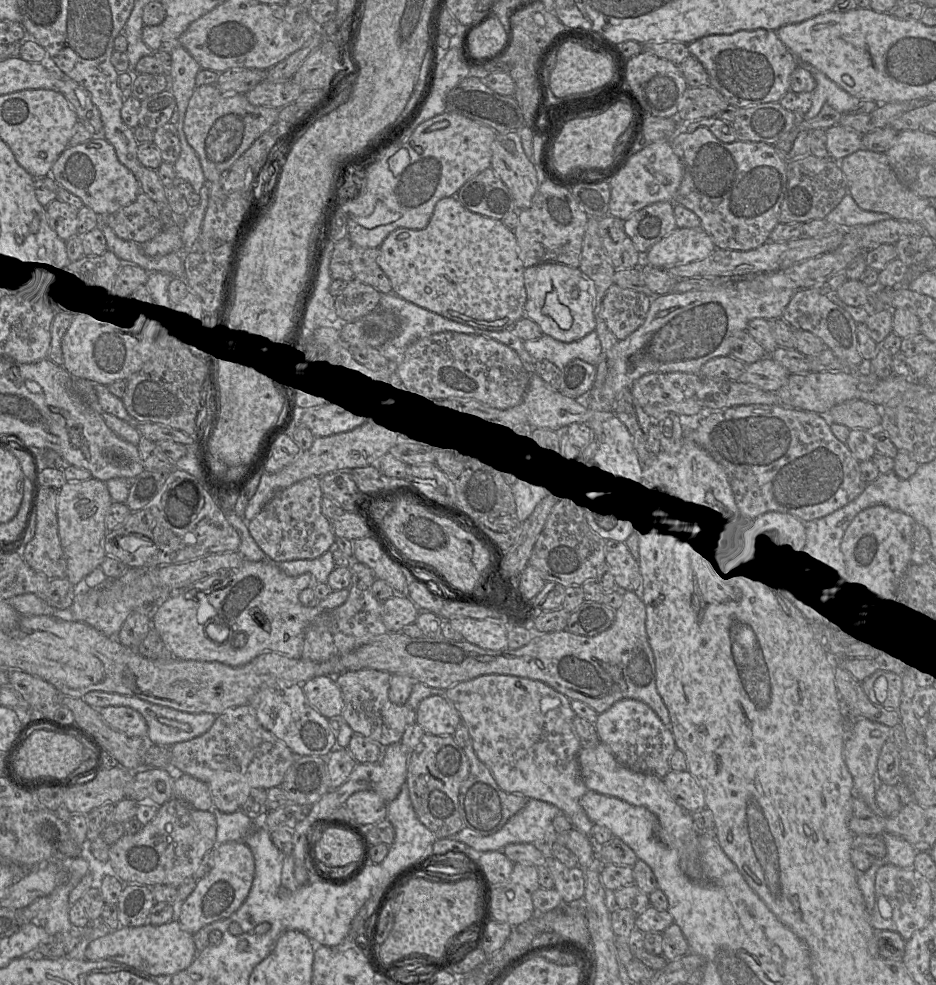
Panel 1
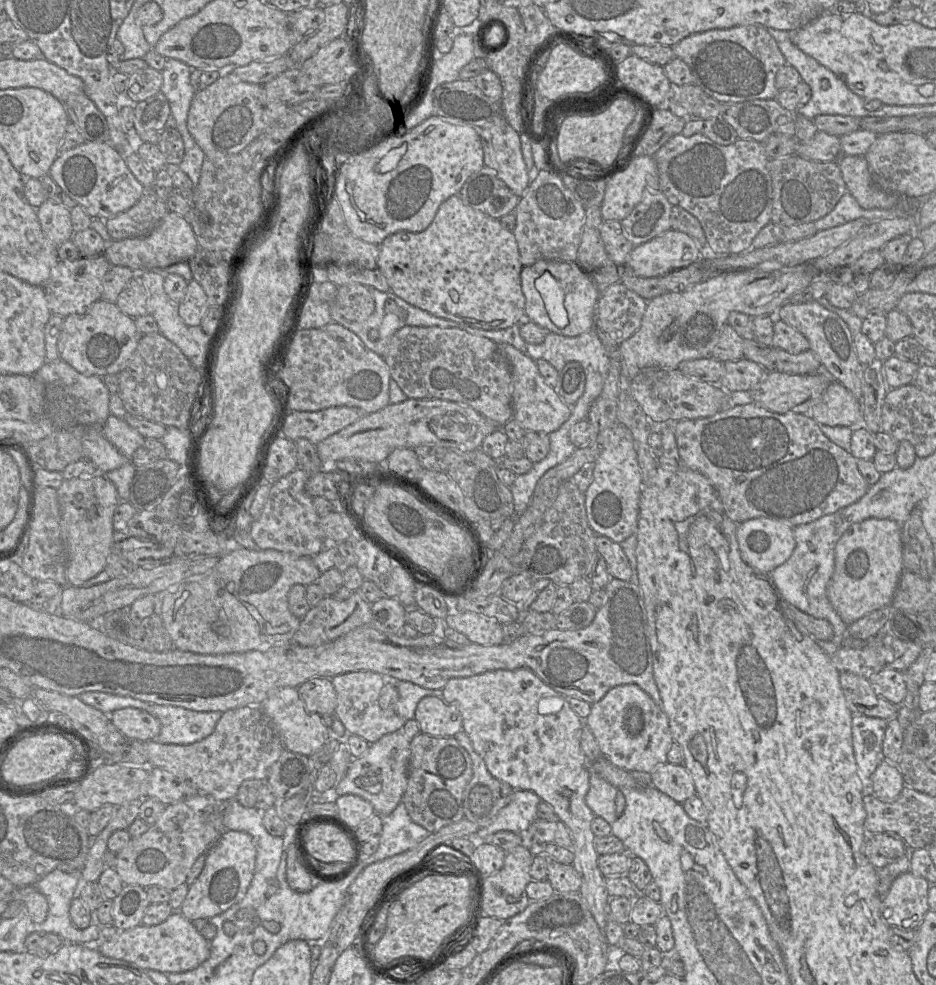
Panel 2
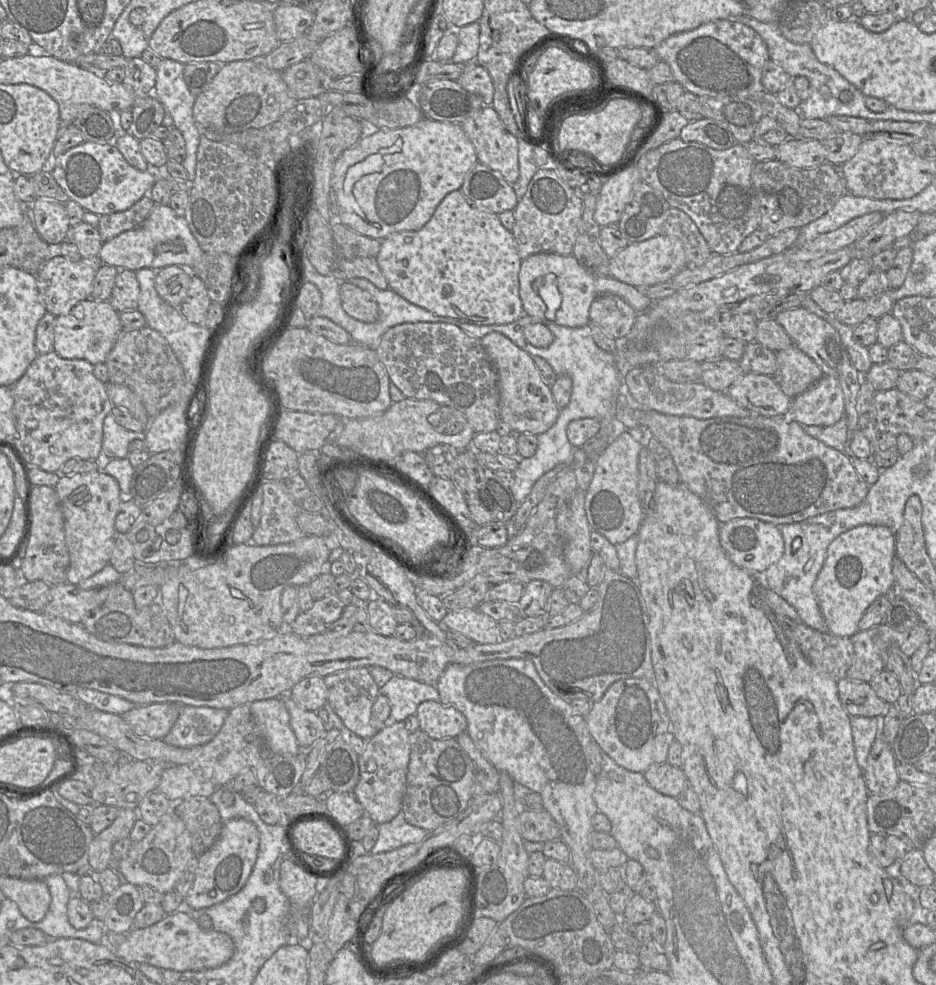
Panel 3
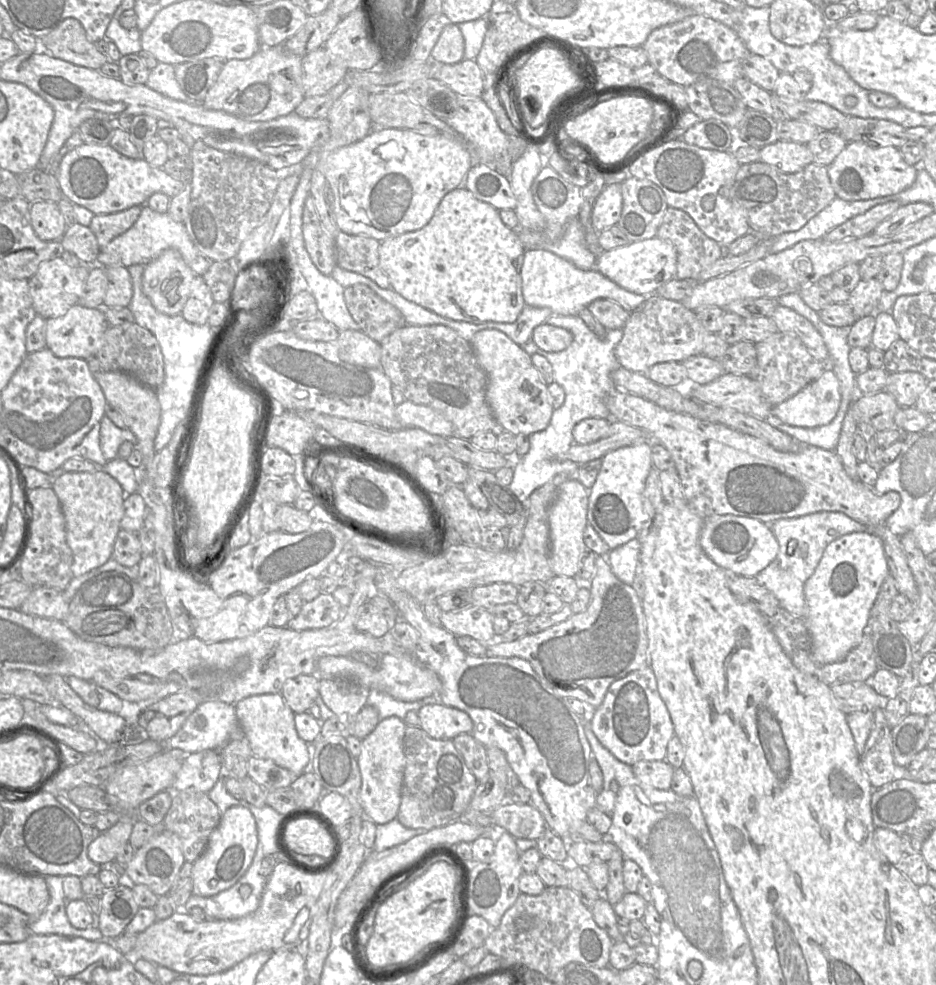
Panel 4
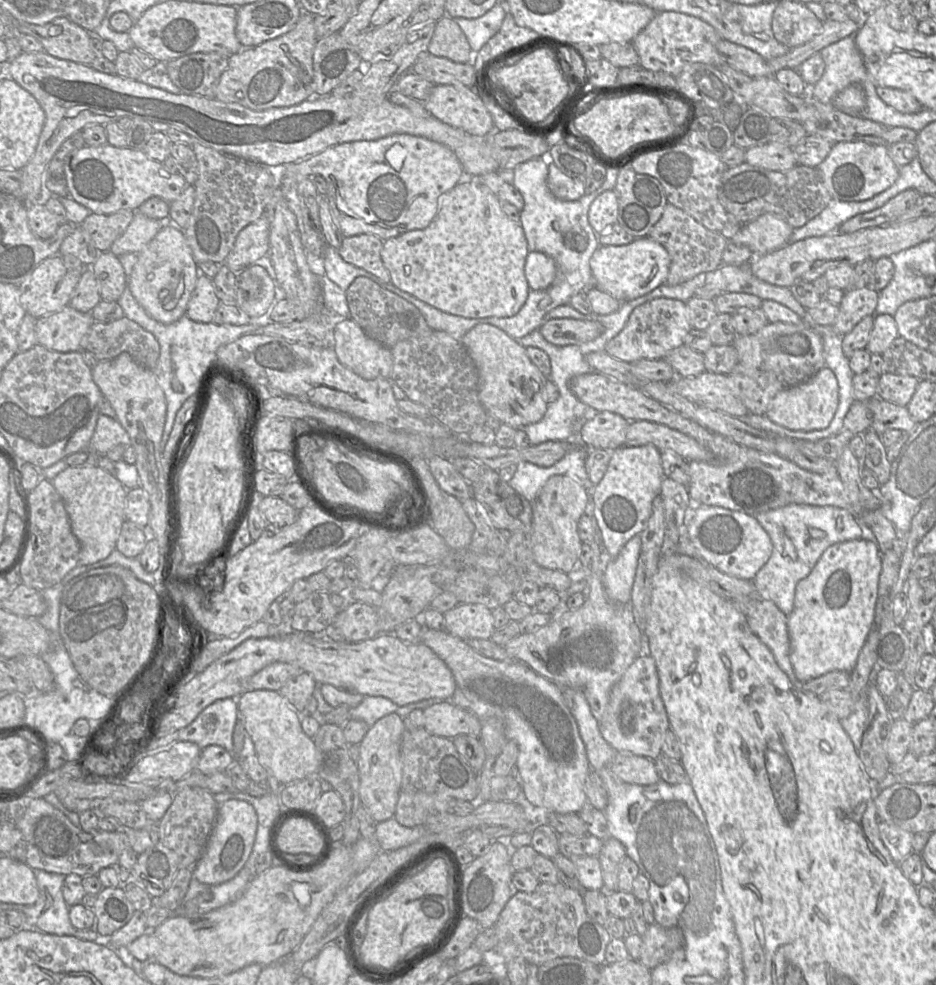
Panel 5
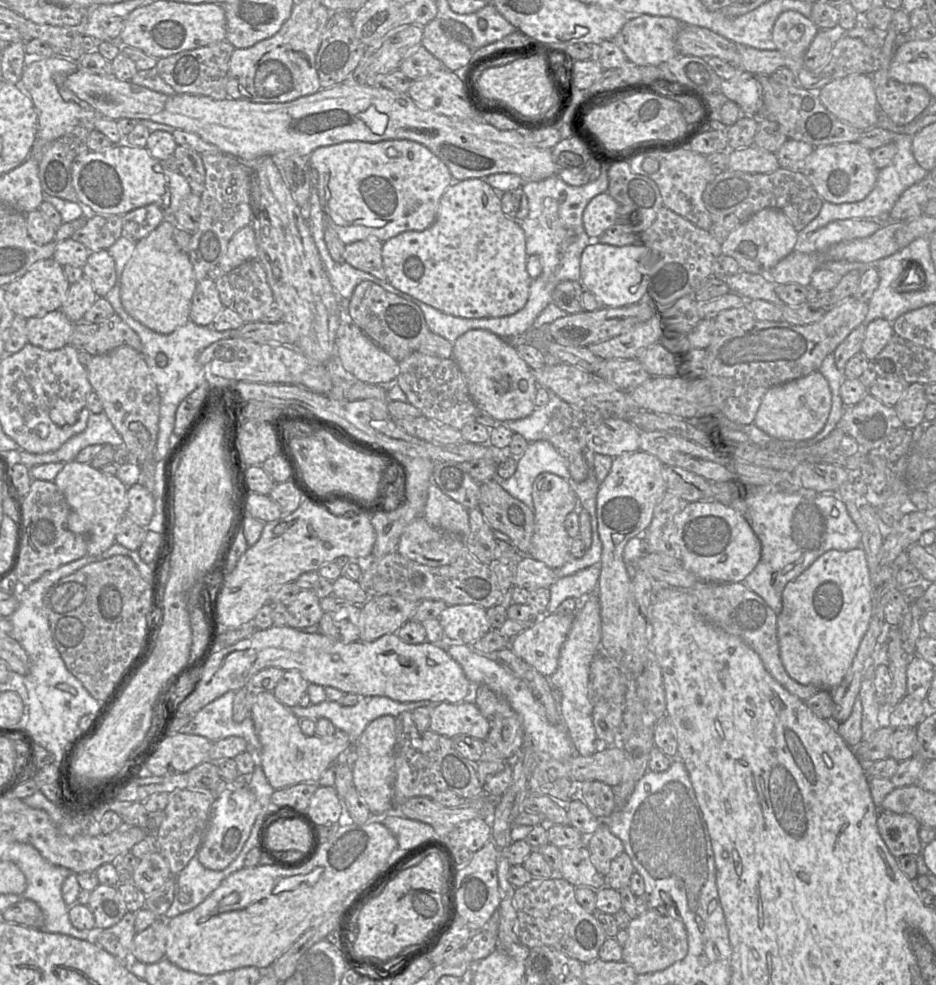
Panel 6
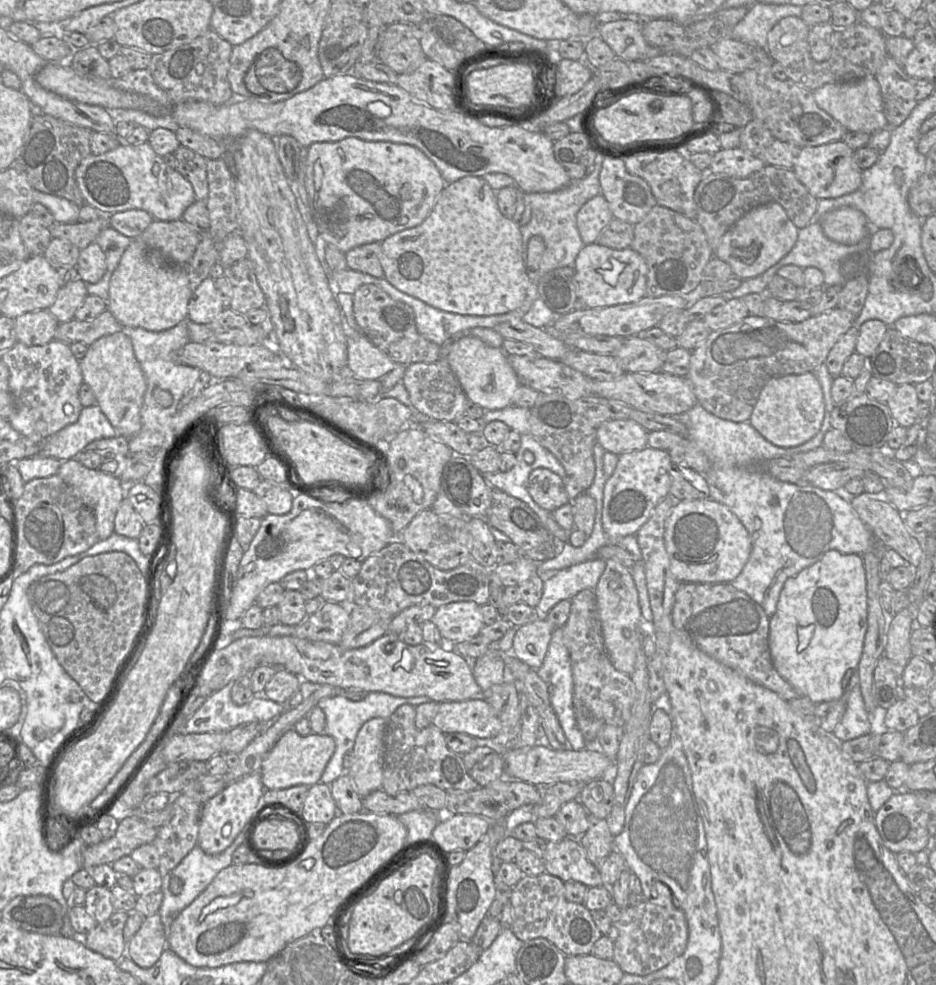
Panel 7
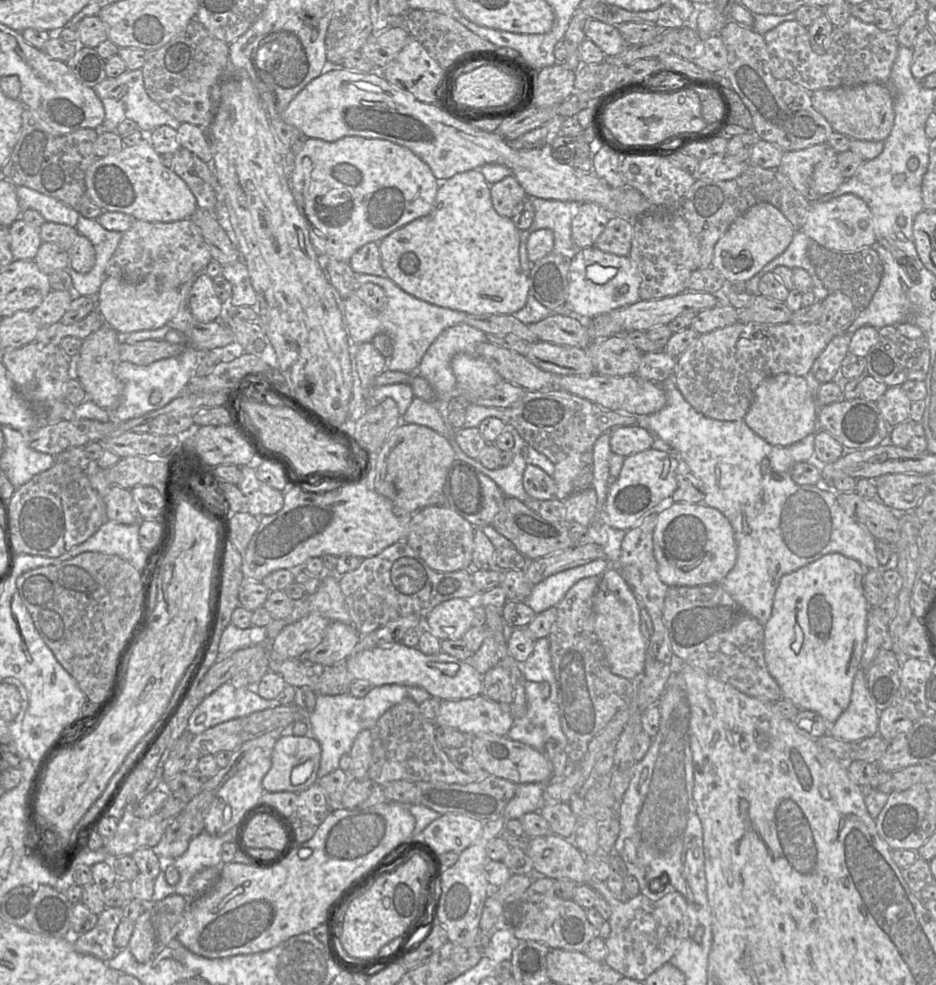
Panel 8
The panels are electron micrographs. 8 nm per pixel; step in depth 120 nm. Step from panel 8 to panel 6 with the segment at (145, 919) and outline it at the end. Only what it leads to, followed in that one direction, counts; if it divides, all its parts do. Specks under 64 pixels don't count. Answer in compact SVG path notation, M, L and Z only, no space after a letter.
M158 918L134 937L131 955L139 962L153 964L165 957L168 936L168 918Z

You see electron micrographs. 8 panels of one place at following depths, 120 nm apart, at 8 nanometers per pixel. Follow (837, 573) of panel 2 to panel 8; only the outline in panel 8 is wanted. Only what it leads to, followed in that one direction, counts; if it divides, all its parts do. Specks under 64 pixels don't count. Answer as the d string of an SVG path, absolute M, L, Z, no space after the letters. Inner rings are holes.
M829 553L784 575L774 595L771 617L764 626L764 658L770 675L781 689L782 698L790 700L799 710L818 713L829 724L848 707L854 677L861 667L870 608L862 586L865 572L858 561L840 553ZM797 625L803 632L803 641L800 651L795 653L791 645L796 640Z

